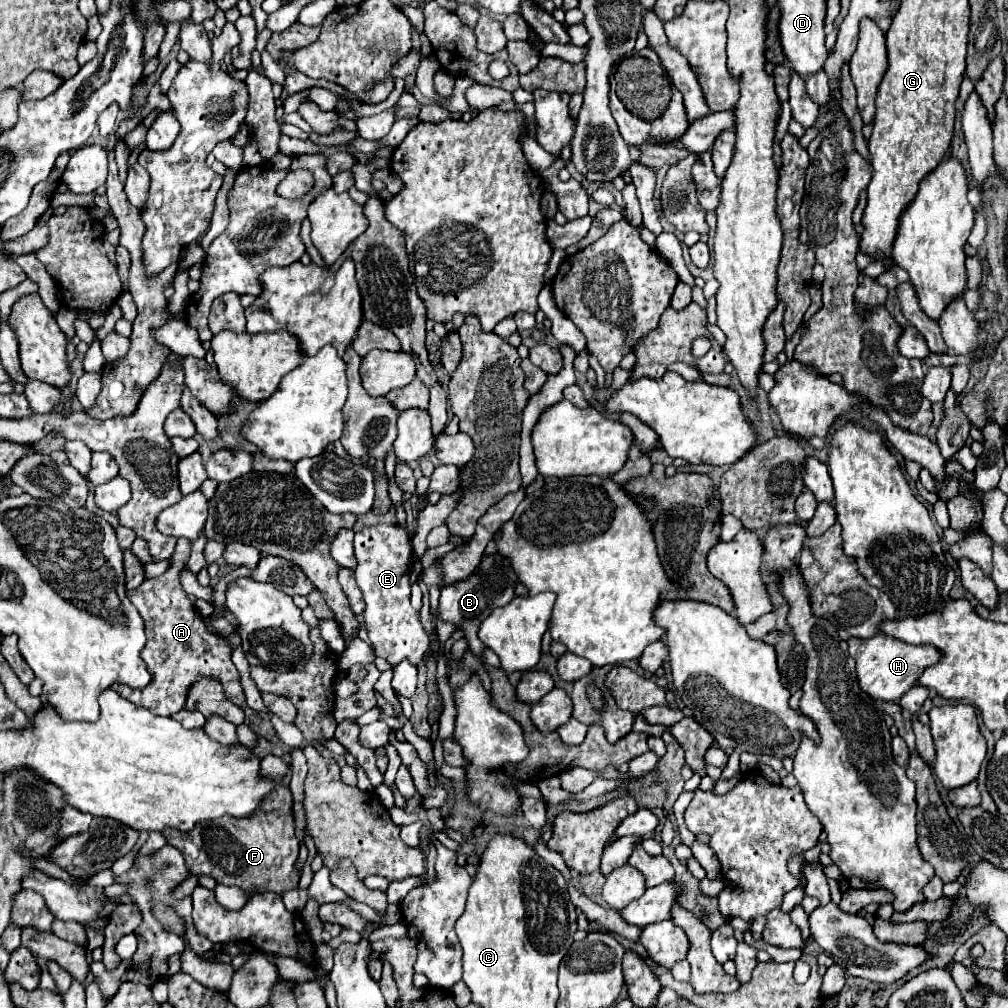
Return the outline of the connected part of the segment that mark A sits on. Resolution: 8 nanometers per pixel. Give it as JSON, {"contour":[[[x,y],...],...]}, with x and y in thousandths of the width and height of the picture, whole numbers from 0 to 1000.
{"contour":[[[178,534],[174,550],[170,554],[168,567],[163,567],[156,573],[144,575],[138,583],[128,585],[126,591],[138,605],[138,609],[144,615],[144,629],[146,639],[142,643],[142,655],[146,657],[146,665],[150,669],[150,677],[142,685],[130,685],[128,681],[114,679],[112,685],[116,685],[120,690],[124,690],[128,696],[142,700],[150,704],[156,710],[170,710],[184,700],[184,692],[188,687],[188,681],[195,677],[199,671],[211,671],[219,675],[221,685],[229,696],[243,702],[243,688],[239,685],[237,667],[233,659],[229,657],[229,643],[223,639],[223,635],[207,629],[203,625],[203,619],[199,617],[195,605],[191,603],[189,595],[186,593],[182,581],[180,581],[180,565],[184,558],[188,556],[189,538]]]}

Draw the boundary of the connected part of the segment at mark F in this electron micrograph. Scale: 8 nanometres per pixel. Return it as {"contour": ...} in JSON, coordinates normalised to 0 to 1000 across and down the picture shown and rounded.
{"contour":[[[263,750],[259,766],[275,772],[275,782],[261,794],[261,802],[251,810],[221,810],[217,813],[197,815],[189,825],[178,825],[172,821],[162,825],[166,835],[184,849],[184,857],[189,867],[207,867],[215,877],[241,881],[249,889],[257,885],[281,887],[295,881],[299,871],[299,861],[295,861],[297,833],[293,829],[293,815],[289,810],[291,794],[287,782],[277,778],[277,772],[285,766],[285,758],[277,750]]]}

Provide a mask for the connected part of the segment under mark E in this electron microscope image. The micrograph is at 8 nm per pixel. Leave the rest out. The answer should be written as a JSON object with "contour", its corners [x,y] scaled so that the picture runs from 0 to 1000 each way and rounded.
{"contour":[[[362,522],[352,530],[352,573],[362,595],[362,619],[366,625],[366,635],[374,651],[382,653],[388,661],[398,655],[416,659],[426,643],[426,633],[416,617],[416,607],[408,601],[408,540],[404,528],[398,522]]]}

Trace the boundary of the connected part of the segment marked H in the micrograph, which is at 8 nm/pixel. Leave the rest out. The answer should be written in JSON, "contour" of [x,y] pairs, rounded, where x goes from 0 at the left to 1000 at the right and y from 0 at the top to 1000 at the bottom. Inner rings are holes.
{"contour":[[[870,629],[870,631],[860,633],[860,635],[842,633],[840,639],[842,639],[844,651],[850,657],[850,671],[852,671],[852,679],[854,679],[856,687],[860,687],[864,692],[874,692],[878,696],[892,694],[896,690],[892,694],[892,700],[896,704],[900,704],[904,708],[914,704],[916,696],[922,690],[922,685],[916,683],[914,679],[910,679],[910,675],[912,675],[912,671],[916,669],[916,665],[920,661],[930,659],[934,655],[936,649],[932,645],[928,645],[926,641],[918,641],[918,639],[916,641],[904,641],[904,639],[898,639],[898,637],[890,635],[890,633],[876,631],[876,629]]]}

